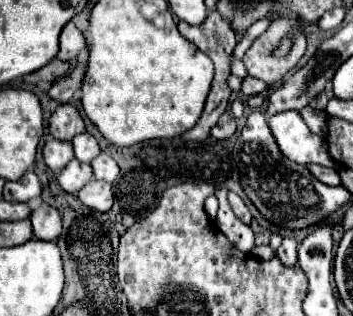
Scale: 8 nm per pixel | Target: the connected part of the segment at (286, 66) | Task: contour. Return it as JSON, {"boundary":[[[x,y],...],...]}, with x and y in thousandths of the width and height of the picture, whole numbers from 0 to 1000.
{"boundary":[[[796,54],[762,79],[762,92],[717,130],[717,142],[700,155],[688,199],[711,244],[728,244],[762,269],[790,269],[813,231],[830,225],[841,193],[858,180],[870,130],[864,104],[836,111],[836,136],[824,161],[807,180],[779,180],[773,155],[790,142],[790,130],[836,85],[836,66],[824,54]]]}

